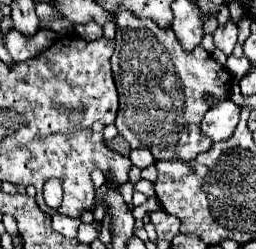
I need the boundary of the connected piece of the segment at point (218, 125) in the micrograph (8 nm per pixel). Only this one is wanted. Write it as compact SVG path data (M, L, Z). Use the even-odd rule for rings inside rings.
M225 99L205 113L201 121L201 133L205 133L211 141L225 141L229 135L233 135L237 121L239 107L231 99Z

